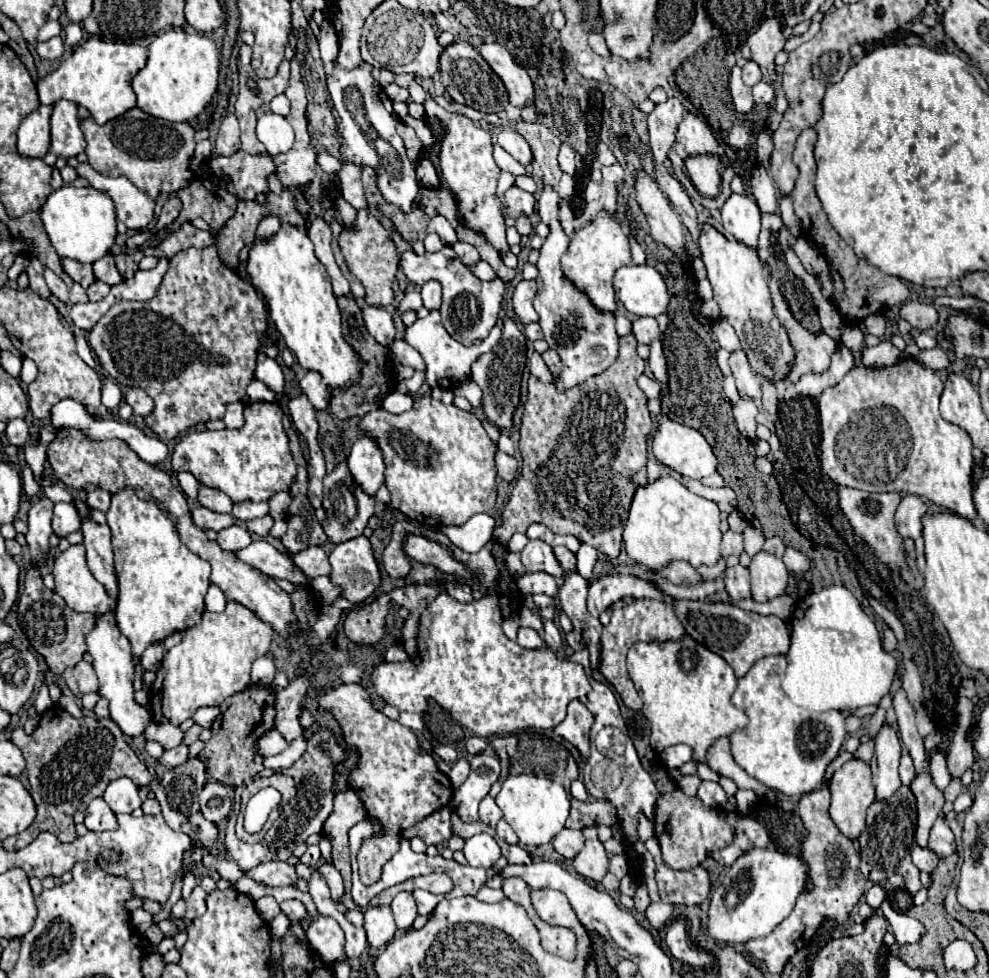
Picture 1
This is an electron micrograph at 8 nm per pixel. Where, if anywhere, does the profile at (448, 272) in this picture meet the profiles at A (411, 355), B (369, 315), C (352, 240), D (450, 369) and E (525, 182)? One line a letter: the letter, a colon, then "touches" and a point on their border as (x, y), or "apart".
A: apart
B: apart
C: touches (399, 265)
D: touches (447, 331)
E: apart

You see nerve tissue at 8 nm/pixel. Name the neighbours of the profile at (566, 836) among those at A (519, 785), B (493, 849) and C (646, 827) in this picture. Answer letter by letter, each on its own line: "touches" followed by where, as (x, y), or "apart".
A: touches (556, 834)
B: apart
C: apart

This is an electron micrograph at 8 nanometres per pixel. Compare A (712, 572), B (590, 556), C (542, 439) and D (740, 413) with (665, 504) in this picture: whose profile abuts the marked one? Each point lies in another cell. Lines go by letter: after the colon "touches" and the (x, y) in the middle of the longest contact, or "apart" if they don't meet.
A: touches (709, 565)
B: apart
C: touches (629, 509)
D: apart

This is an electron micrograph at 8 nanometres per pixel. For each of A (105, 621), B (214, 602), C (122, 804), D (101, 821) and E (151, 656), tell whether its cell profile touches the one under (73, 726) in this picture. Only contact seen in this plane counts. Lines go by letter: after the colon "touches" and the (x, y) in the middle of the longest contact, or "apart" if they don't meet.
A: touches (119, 728)
B: apart
C: touches (120, 777)
D: touches (92, 800)
E: apart

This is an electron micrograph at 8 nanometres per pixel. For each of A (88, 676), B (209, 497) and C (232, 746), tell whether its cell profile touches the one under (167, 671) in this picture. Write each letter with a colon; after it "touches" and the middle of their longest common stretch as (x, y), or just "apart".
A: apart
B: apart
C: touches (234, 693)

